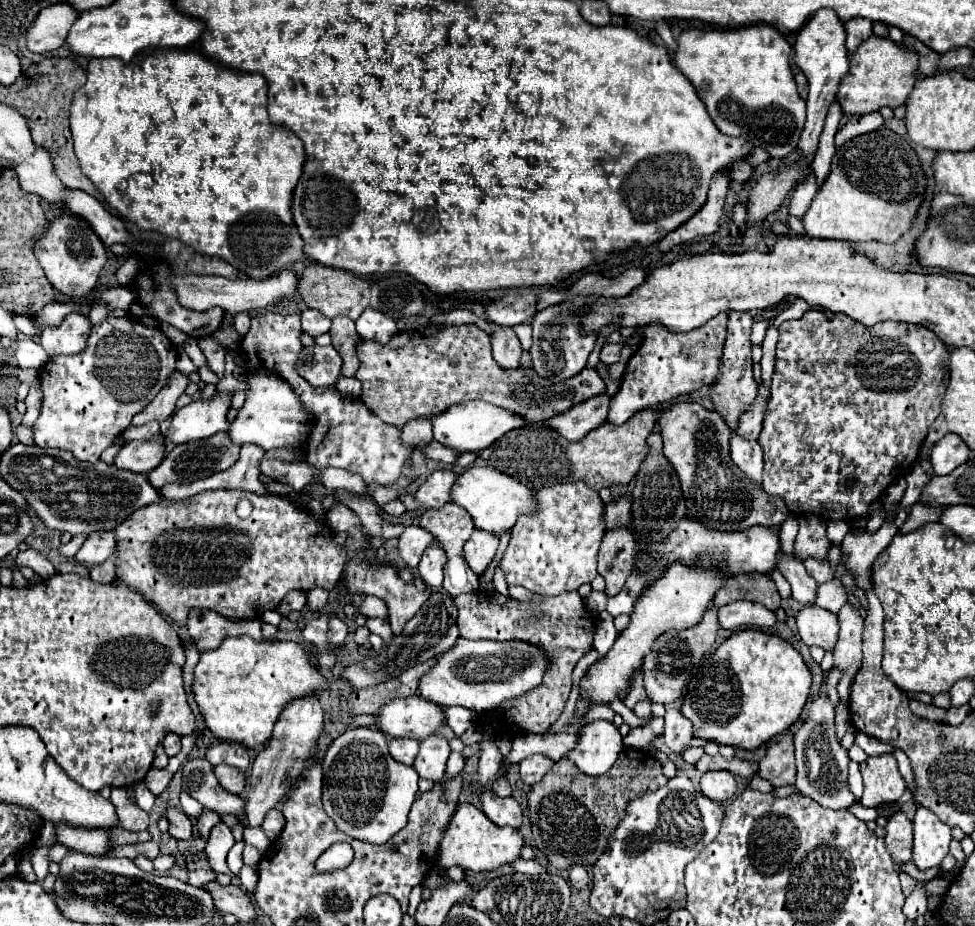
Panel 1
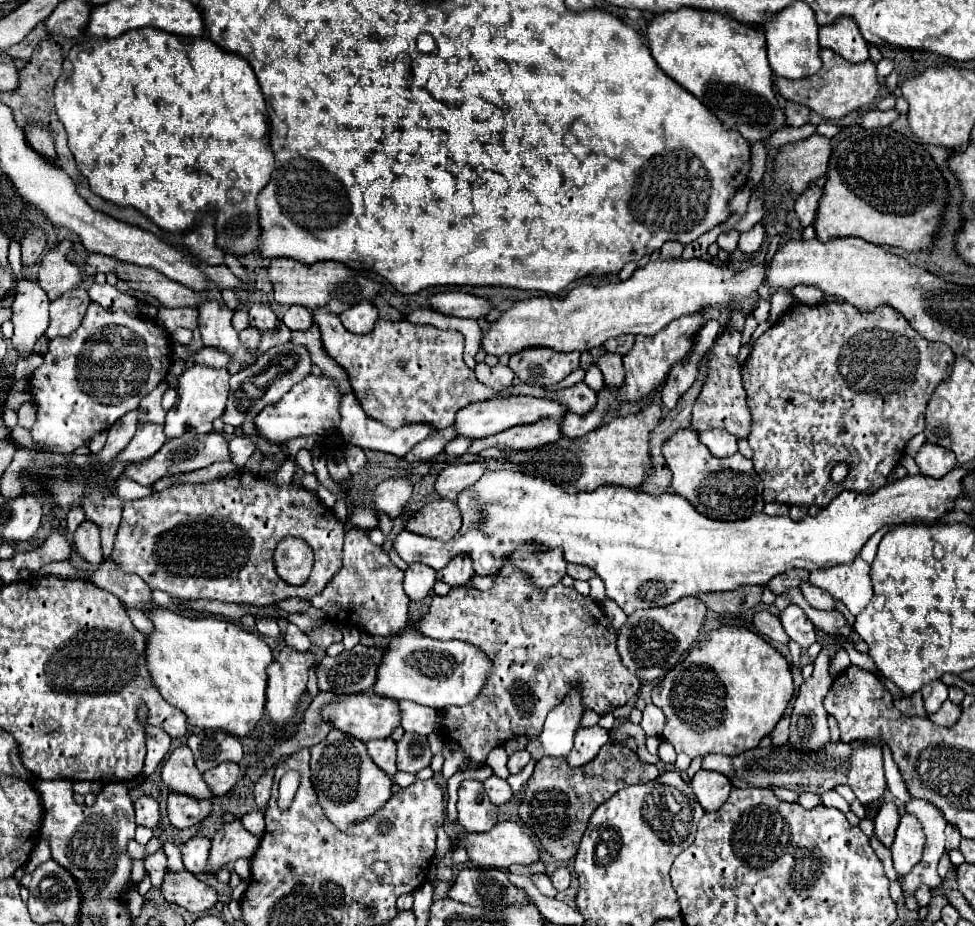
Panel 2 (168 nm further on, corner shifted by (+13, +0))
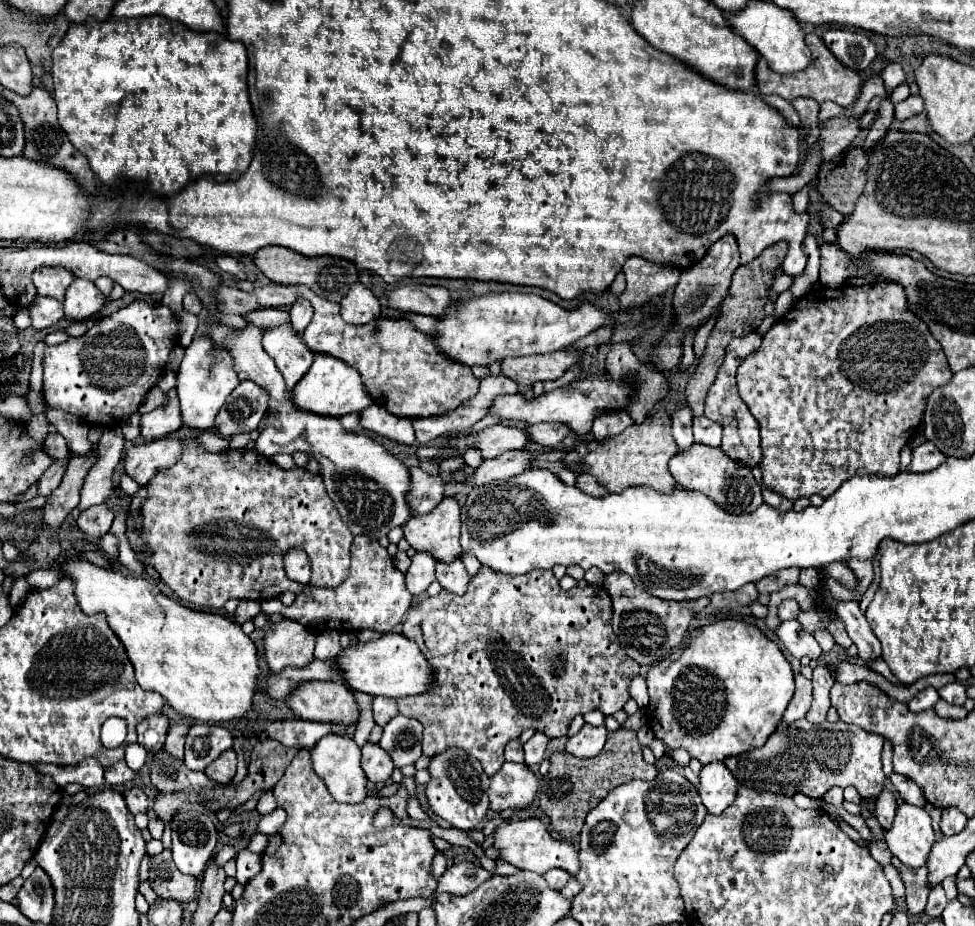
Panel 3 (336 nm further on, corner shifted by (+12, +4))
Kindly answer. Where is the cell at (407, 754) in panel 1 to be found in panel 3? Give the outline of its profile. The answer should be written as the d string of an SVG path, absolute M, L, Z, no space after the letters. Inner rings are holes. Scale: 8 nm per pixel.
M364 744L362 746L360 766L370 782L386 782L394 770L390 754L386 754L386 750L378 748L378 744Z

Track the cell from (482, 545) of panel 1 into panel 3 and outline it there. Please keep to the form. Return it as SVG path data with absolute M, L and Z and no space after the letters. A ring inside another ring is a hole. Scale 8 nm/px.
M454 560L450 564L436 562L436 580L440 586L452 594L464 594L466 586L470 582L470 576L462 564L462 560Z

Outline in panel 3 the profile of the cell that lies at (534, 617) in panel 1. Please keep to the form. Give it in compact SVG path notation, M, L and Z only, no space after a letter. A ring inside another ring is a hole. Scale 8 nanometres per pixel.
M480 566L464 596L442 590L438 596L426 598L408 610L402 622L402 636L414 640L430 662L430 668L434 670L434 686L420 696L398 698L398 712L422 722L424 756L434 756L448 746L458 746L478 758L488 776L494 776L494 772L504 764L506 742L518 738L526 728L540 730L548 738L562 738L566 736L572 718L578 714L600 710L608 716L622 710L630 698L628 684L634 674L640 672L640 664L622 650L610 622L612 602L604 586L562 590L552 570L538 568L530 574L508 576L498 574L488 566ZM436 608L456 612L462 620L456 650L448 656L434 656L422 638L422 618Z

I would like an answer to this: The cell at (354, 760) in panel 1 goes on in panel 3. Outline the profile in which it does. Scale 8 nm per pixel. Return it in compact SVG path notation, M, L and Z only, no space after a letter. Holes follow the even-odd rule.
M324 736L316 748L312 750L312 764L316 774L326 782L330 794L334 796L336 802L346 802L346 804L358 804L366 798L366 776L360 768L360 748L356 742L348 736Z

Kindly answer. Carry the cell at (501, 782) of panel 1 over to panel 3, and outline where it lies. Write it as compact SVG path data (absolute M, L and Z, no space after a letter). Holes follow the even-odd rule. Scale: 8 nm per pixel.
M504 762L502 768L490 778L490 810L504 812L508 808L528 808L538 794L538 784L540 776L528 764Z

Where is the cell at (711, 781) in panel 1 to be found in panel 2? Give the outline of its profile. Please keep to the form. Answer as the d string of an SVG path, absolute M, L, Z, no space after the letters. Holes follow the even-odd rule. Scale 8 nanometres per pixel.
M699 770L691 780L691 788L705 810L719 810L727 800L733 784L719 772Z

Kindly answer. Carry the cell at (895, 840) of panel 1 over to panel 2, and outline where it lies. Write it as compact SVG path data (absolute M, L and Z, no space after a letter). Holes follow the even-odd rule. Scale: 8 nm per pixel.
M885 802L879 810L879 814L875 816L875 836L887 848L891 848L891 844L893 844L897 826L899 826L899 810L893 802Z

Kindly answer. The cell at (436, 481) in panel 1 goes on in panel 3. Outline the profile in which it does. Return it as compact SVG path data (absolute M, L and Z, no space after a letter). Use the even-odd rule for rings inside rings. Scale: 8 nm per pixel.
M514 450L514 452L504 452L498 458L490 458L490 460L482 460L482 466L468 478L468 484L482 488L488 482L494 480L504 480L504 478L512 478L522 474L522 470L532 468L532 462L538 456L534 454L534 450Z

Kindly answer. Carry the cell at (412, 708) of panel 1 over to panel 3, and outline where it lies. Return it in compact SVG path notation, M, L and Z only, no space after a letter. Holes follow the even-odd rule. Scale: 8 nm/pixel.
M306 682L284 700L296 718L338 722L352 726L358 720L354 694L340 682Z

